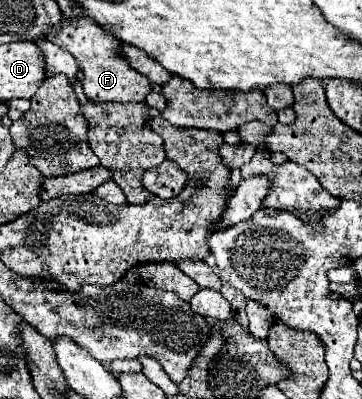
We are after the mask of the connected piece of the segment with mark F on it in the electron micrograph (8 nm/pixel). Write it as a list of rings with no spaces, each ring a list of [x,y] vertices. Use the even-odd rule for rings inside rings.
[[[87,16],[79,20],[63,20],[61,30],[51,34],[49,40],[59,48],[71,52],[79,62],[79,68],[85,72],[82,88],[85,96],[93,102],[143,102],[145,96],[151,92],[151,82],[133,70],[127,60],[121,56],[121,42],[105,32],[99,24],[89,20]]]

